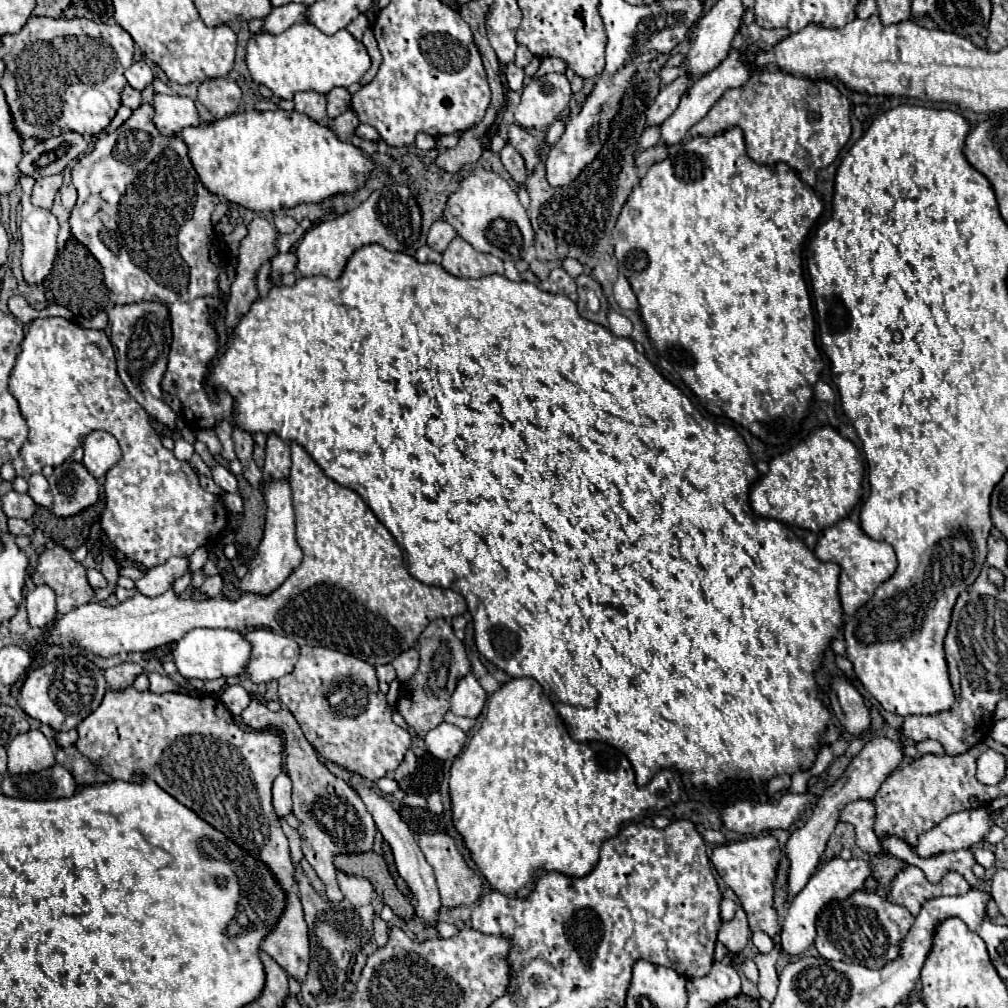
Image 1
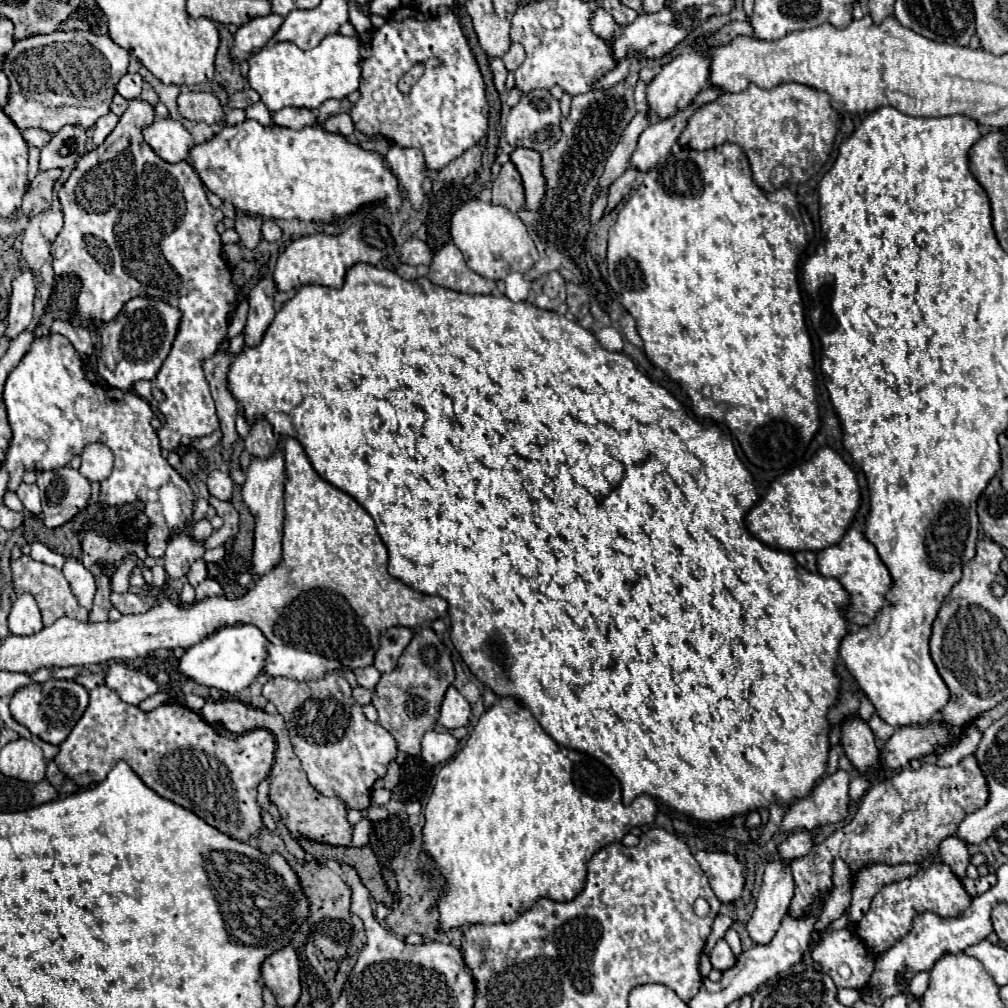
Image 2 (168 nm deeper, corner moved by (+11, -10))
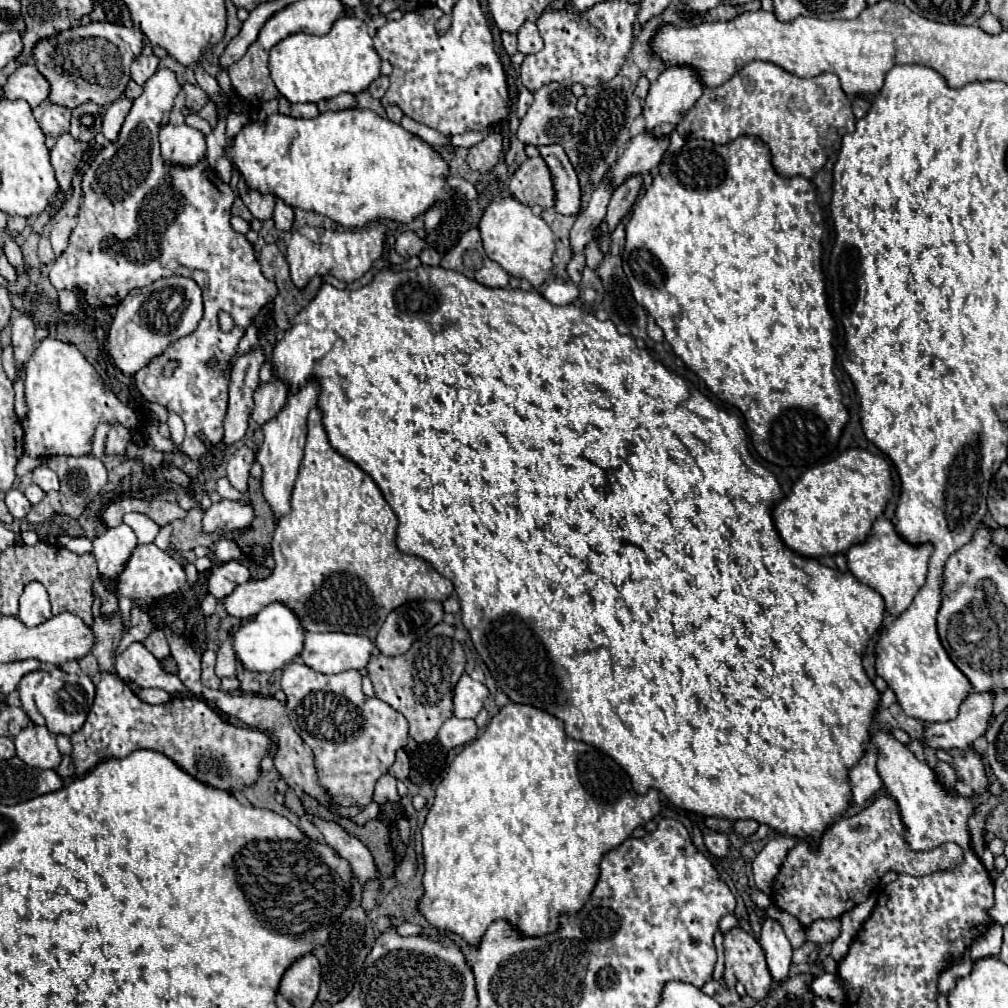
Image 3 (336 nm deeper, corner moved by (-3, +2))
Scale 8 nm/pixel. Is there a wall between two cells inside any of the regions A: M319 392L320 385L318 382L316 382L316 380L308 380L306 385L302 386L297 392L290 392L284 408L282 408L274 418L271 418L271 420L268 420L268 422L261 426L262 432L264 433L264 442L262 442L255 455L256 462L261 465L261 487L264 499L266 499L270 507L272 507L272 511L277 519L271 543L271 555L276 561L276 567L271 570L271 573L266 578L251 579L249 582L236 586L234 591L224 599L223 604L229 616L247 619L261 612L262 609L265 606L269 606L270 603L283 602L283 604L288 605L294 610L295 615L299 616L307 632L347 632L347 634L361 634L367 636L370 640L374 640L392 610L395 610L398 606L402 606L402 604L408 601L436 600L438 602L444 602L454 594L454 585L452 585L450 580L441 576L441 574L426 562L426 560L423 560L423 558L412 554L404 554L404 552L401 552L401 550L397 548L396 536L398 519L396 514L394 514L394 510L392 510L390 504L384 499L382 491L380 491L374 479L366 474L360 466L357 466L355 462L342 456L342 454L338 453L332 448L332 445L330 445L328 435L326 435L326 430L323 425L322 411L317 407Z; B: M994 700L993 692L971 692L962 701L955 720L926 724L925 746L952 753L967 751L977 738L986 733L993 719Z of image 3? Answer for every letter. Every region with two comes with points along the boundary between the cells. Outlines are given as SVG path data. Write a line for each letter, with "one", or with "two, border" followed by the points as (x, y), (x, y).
A: two, border (316, 407), (308, 413), (306, 419), (303, 456), (289, 497), (290, 509), (277, 519)
B: one

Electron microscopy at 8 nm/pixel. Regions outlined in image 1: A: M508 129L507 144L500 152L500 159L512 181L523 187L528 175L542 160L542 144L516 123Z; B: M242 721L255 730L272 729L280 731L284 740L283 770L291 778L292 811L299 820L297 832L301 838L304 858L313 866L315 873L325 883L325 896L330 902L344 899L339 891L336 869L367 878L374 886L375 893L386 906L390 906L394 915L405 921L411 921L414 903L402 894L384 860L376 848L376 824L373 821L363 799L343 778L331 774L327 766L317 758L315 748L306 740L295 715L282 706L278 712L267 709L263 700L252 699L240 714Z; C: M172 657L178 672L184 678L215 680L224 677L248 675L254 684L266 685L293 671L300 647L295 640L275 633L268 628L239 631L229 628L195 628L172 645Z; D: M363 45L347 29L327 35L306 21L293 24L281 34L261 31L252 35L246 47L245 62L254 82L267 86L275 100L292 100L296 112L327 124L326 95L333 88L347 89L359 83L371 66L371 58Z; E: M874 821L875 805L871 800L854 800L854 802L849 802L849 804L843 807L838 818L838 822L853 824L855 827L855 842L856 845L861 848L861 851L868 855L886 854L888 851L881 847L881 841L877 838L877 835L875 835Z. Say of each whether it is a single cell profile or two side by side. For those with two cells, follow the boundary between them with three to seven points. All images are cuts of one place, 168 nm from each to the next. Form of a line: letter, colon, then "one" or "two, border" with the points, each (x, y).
A: two, border (507, 143), (523, 158), (528, 174)
B: two, border (374, 849), (356, 853), (338, 853), (332, 860), (332, 864), (336, 868)
C: two, border (245, 631), (245, 638), (251, 644), (246, 674)
D: two, border (325, 95), (317, 91), (302, 90), (294, 94), (293, 100)
E: one

